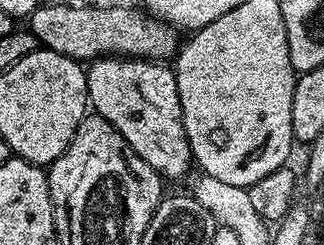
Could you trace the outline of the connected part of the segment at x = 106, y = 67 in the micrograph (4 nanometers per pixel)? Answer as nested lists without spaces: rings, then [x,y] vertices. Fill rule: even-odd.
[[[102,56],[91,61],[86,71],[88,102],[95,115],[106,118],[130,142],[130,150],[162,178],[176,180],[186,175],[194,161],[184,129],[175,71],[167,63],[130,56]]]

